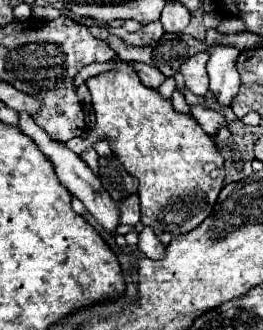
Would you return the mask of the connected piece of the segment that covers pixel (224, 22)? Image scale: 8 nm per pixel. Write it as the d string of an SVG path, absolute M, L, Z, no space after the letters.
M230 16L221 20L217 30L224 34L234 34L244 32L245 27L242 19Z

